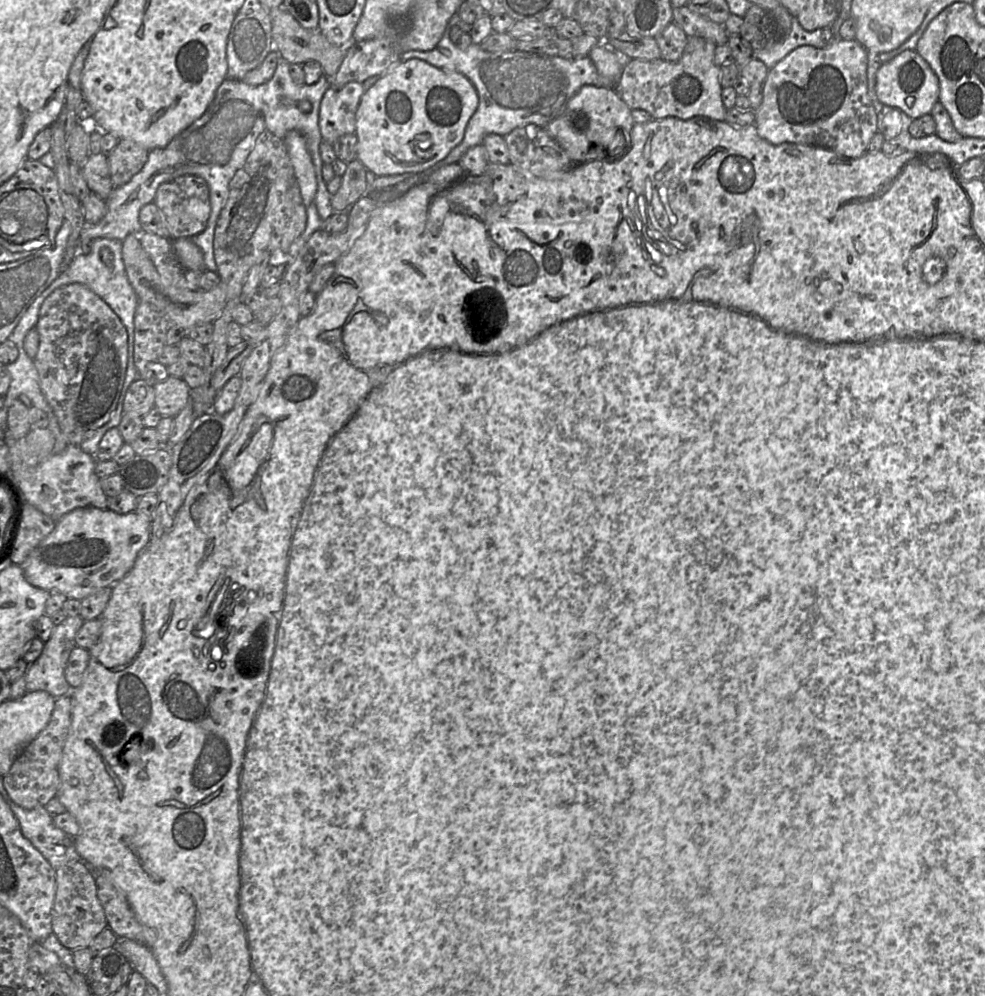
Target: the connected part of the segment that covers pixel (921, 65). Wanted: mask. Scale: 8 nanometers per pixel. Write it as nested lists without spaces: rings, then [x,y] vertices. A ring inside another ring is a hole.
[[[905,50],[882,64],[876,73],[875,93],[878,101],[897,108],[912,119],[930,114],[939,100],[939,81],[929,64],[915,51]]]

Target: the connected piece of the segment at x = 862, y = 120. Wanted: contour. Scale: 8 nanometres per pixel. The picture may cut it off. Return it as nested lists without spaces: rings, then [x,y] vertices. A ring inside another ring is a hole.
[[[835,38],[825,48],[800,46],[769,69],[762,86],[762,103],[755,113],[758,136],[771,145],[823,147],[859,158],[877,132],[874,107],[868,95],[867,49],[856,39]]]

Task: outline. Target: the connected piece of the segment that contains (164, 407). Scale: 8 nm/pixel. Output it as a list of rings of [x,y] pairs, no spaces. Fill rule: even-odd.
[[[169,376],[153,385],[154,408],[162,417],[175,417],[189,402],[190,388],[182,378]]]

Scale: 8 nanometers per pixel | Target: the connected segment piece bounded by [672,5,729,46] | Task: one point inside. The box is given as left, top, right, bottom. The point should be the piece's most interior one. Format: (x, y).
(693, 24)

